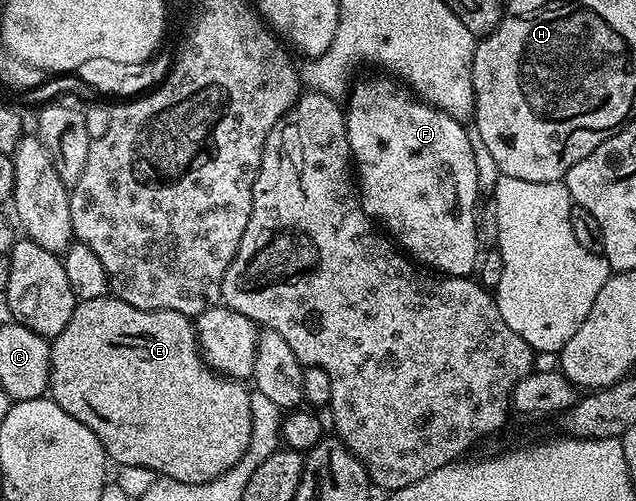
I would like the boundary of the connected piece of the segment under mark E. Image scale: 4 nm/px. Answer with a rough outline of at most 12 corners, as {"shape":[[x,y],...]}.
{"shape":[[80,300],[48,393],[108,461],[203,484],[250,387],[190,315]]}

